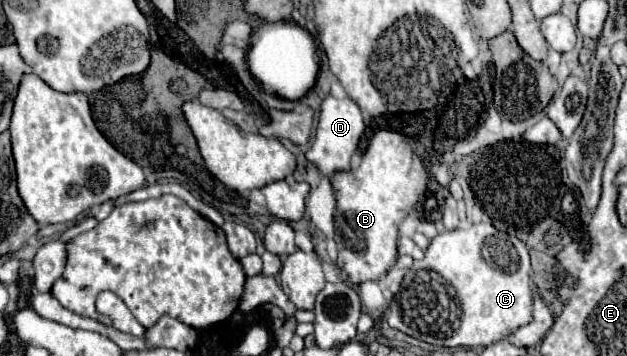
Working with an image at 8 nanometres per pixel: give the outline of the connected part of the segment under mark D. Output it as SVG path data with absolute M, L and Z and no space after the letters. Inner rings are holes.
M329 95L321 105L321 117L319 117L315 141L313 141L311 149L305 153L305 157L327 179L331 179L339 171L349 171L351 157L357 151L357 145L359 145L363 131L365 131L365 123L361 119L361 109L355 105L355 101L351 101L349 97L335 99Z

